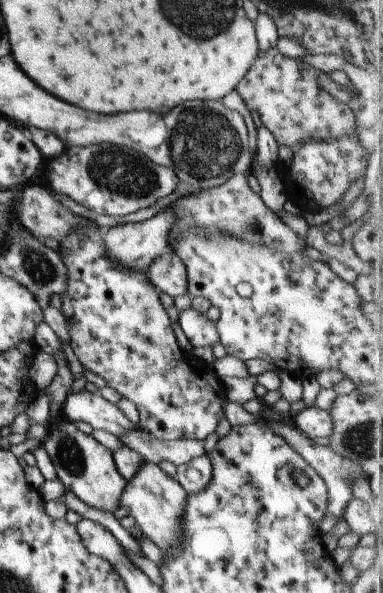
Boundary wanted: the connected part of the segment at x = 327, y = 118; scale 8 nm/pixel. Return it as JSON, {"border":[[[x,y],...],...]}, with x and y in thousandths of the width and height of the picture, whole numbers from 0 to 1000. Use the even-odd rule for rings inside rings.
{"border":[[[708,79],[708,84],[679,88],[666,99],[666,108],[655,110],[650,121],[624,138],[614,152],[629,162],[650,189],[668,187],[681,199],[689,214],[708,223],[723,243],[744,245],[762,255],[802,239],[802,236],[869,236],[869,233],[896,233],[896,229],[935,229],[958,224],[950,214],[950,197],[956,185],[927,185],[893,172],[843,148],[833,142],[833,118],[802,111],[783,99],[755,98],[728,88],[728,81]]]}

